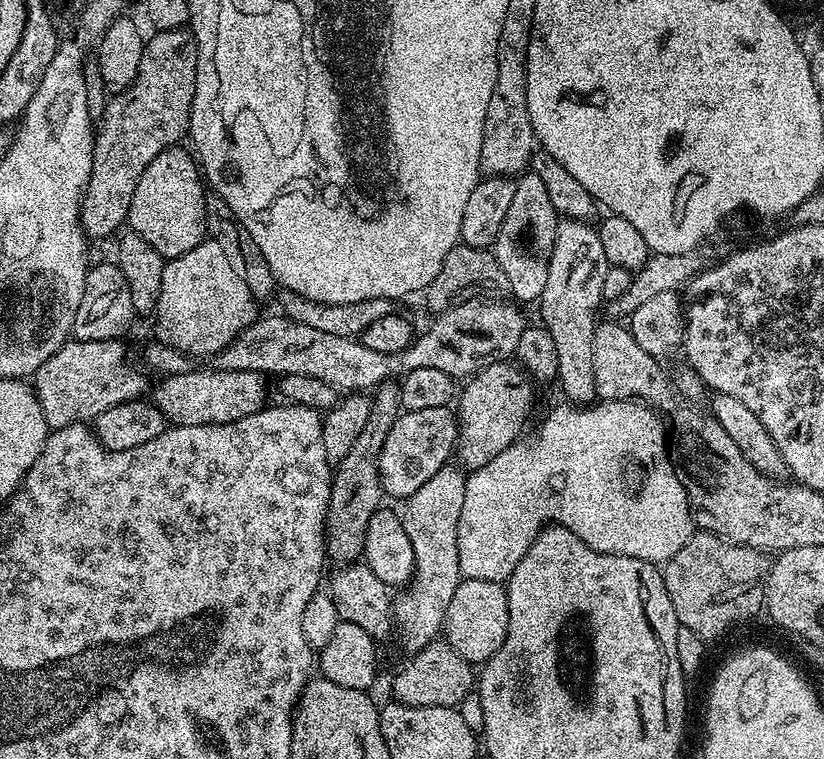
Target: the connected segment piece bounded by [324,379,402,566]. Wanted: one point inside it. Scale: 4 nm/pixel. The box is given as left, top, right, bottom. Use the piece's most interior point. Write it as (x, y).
(355, 495)

